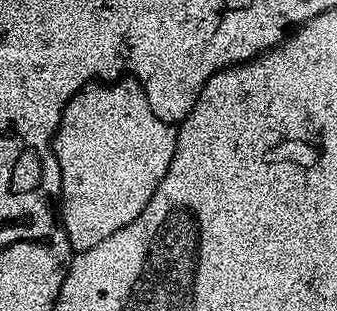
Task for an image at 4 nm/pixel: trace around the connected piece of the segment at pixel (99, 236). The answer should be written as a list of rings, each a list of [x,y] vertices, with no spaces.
[[[123,76],[105,84],[91,84],[84,87],[64,108],[58,131],[54,134],[54,155],[60,164],[60,221],[66,230],[71,251],[77,252],[96,248],[100,240],[108,240],[112,232],[120,232],[152,200],[160,180],[172,164],[176,152],[177,129],[171,123],[160,120],[154,110],[148,110],[144,100],[144,88],[133,76]]]

